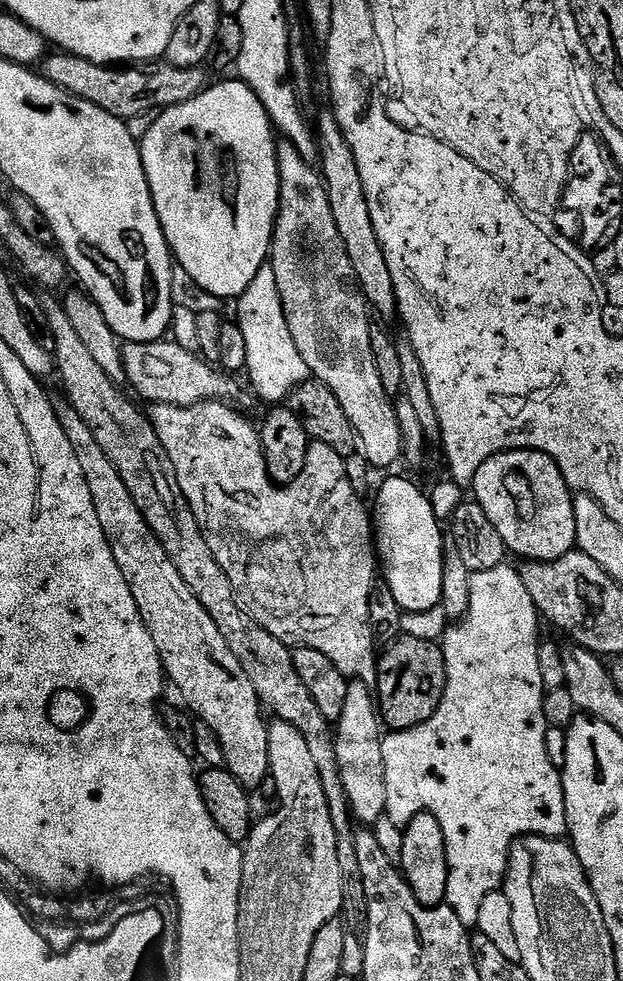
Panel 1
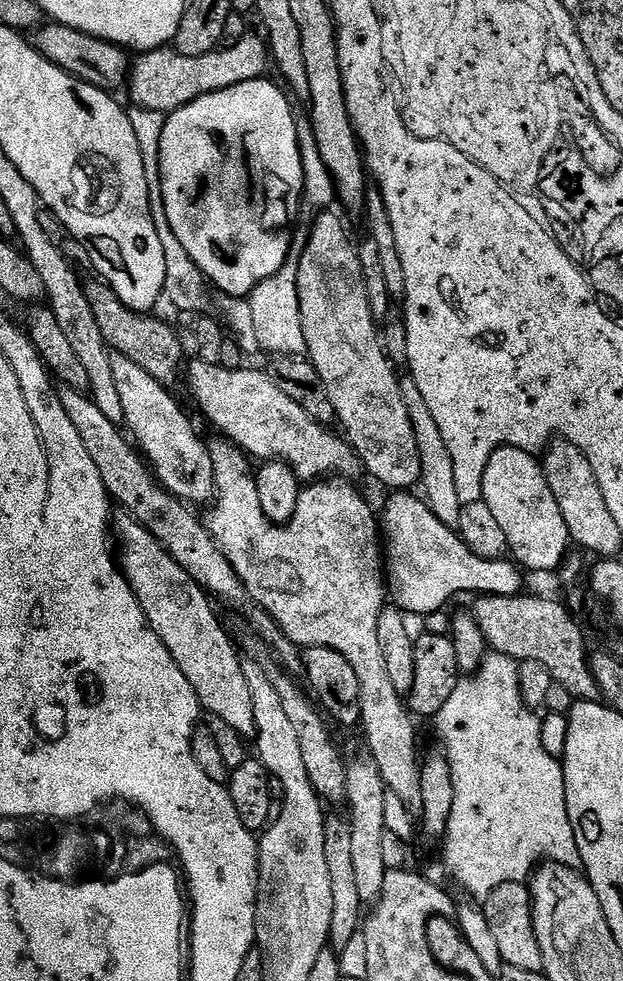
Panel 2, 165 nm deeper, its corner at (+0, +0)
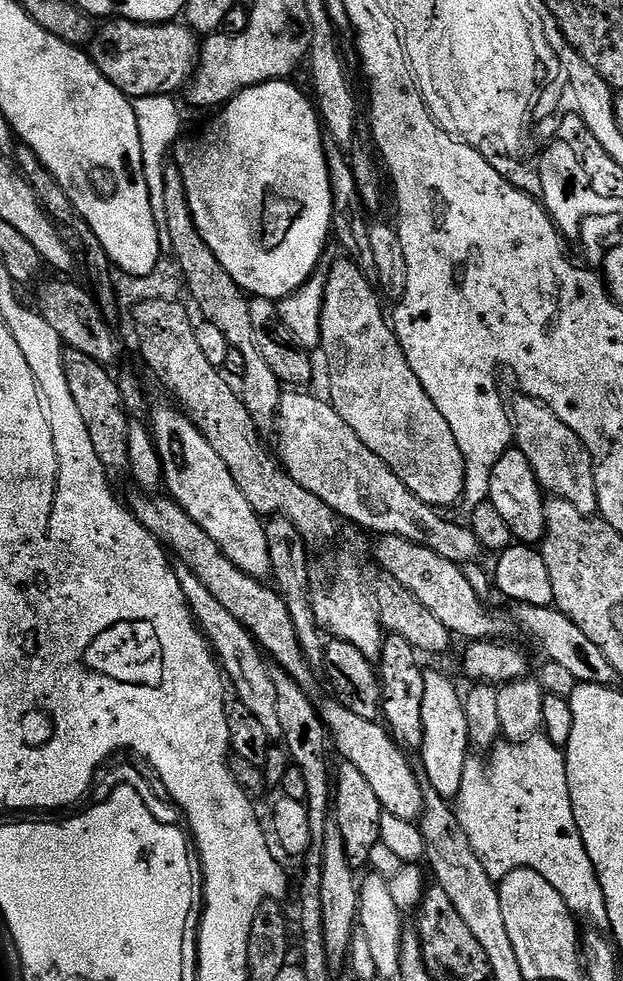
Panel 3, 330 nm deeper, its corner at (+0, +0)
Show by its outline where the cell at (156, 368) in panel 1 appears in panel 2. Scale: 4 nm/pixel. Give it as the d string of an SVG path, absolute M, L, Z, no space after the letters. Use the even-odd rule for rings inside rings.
M196 358L193 359L193 364L189 363L186 368L186 376L188 372L188 388L192 391L192 396L196 399L196 404L202 411L208 415L209 420L213 426L217 428L217 433L223 434L227 439L231 440L237 448L243 450L249 457L255 458L257 461L267 462L269 460L283 460L285 464L288 464L296 472L296 476L302 482L316 482L321 478L352 478L352 475L357 471L361 471L362 465L360 457L356 455L352 450L352 445L348 443L347 439L343 435L337 434L335 436L331 431L331 427L319 424L314 418L310 418L310 414L306 414L306 410L302 410L302 406L298 406L298 402L294 402L294 398L286 398L286 394L282 394L282 390L278 390L278 386L274 386L274 382L268 377L267 371L255 372L254 370L244 370L239 368L238 370L226 370L223 366L218 364L208 364L204 360Z

